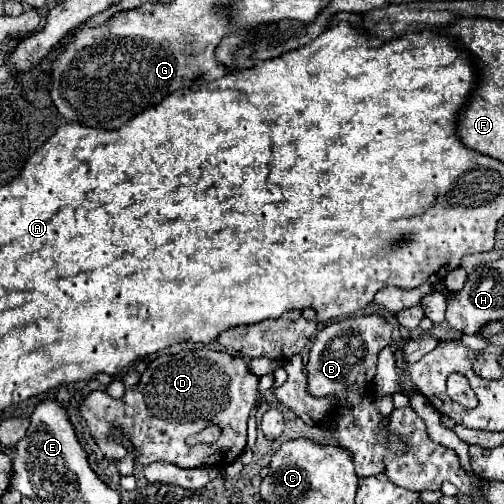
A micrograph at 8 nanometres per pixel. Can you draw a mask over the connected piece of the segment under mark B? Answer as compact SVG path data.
M378 314L352 316L324 326L312 340L312 348L308 354L308 392L312 392L312 396L338 398L336 408L328 416L330 430L340 446L352 450L356 474L360 478L384 472L384 454L390 450L402 452L404 444L400 436L390 436L388 426L382 424L382 416L376 412L374 394L372 390L368 390L376 374L378 352L392 342L390 334L392 326Z

